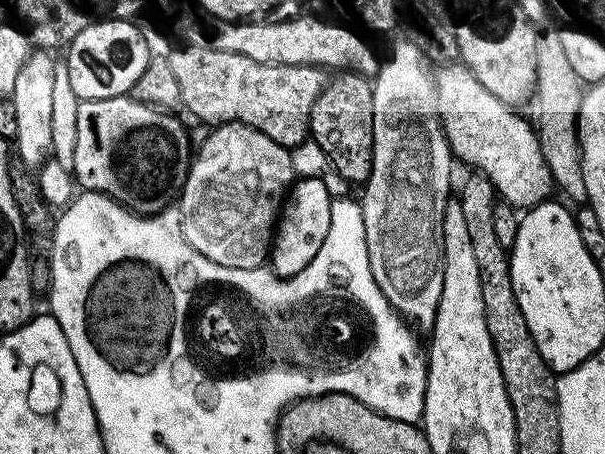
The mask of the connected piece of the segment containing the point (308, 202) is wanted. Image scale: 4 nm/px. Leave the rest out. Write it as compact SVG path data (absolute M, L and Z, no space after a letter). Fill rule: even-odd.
M298 177L286 194L285 201L278 214L278 224L274 231L274 239L270 246L268 258L269 268L273 269L280 277L291 277L312 259L316 259L316 251L328 239L328 227L332 223L332 203L335 198L331 197L328 187L319 177Z

